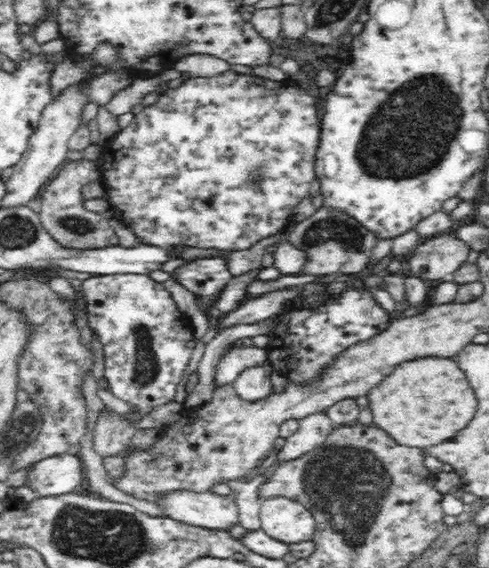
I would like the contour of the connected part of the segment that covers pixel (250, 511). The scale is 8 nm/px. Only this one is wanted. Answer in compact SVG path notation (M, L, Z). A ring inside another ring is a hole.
M255 476L252 481L237 481L229 484L232 490L236 505L238 506L240 526L247 530L257 532L262 530L261 526L261 496L258 494L259 486L262 484L262 477Z

